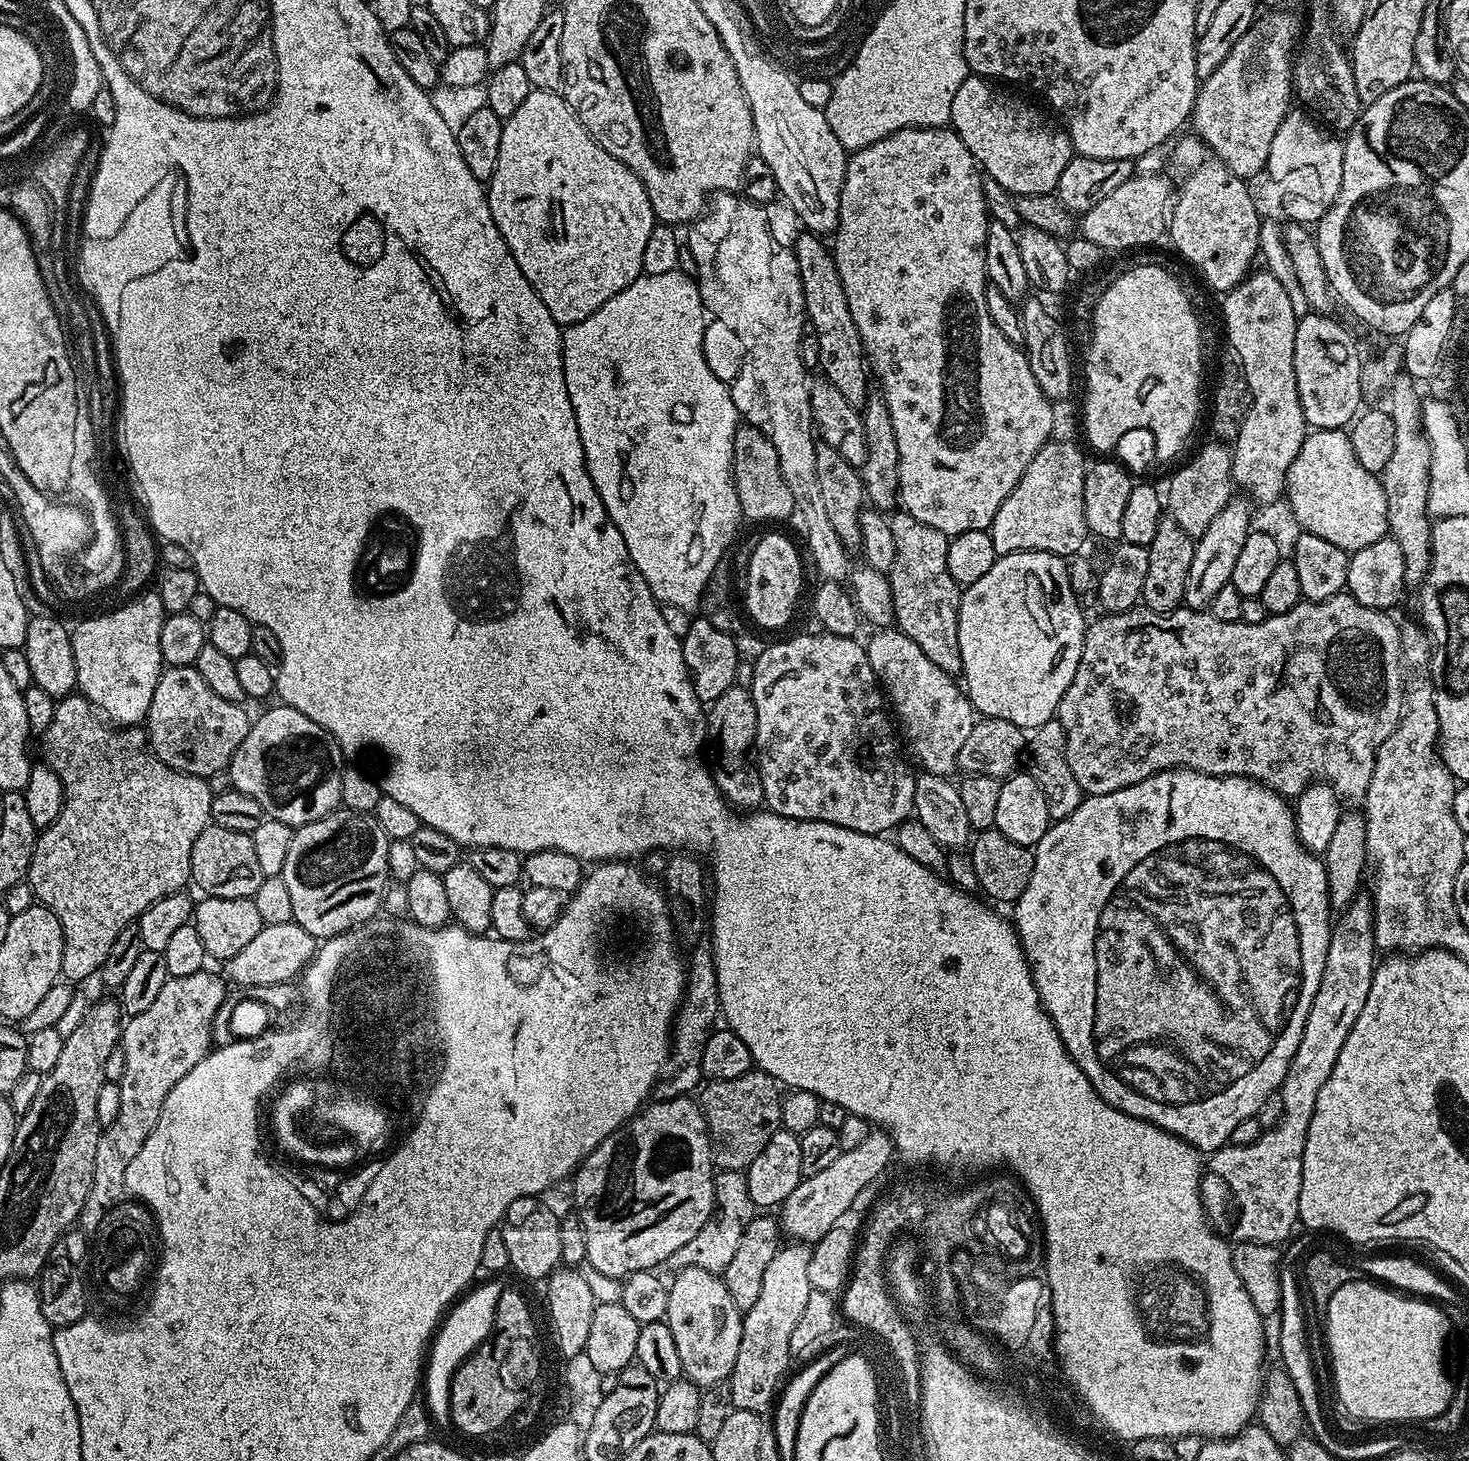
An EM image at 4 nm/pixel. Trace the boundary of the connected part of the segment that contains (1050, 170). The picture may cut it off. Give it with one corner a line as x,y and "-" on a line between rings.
969,74
962,86
958,86
958,94
954,94
951,127
960,135
962,142
966,142
970,154
978,161
979,167
986,175
998,182
999,186
1004,187
1013,197
1055,193
1058,178
1062,178
1062,170
1066,170
1074,155
1068,129
1055,119
1052,121
1046,113
1039,112
1034,105
1027,104
1000,88
1003,87
989,82
985,77

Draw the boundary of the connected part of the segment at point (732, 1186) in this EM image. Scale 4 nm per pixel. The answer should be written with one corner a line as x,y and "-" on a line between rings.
717,1171
714,1176
714,1203
710,1218
702,1226
702,1230
698,1230
698,1234
694,1234
694,1238
686,1242
686,1246
670,1254
667,1267
672,1270
697,1267
715,1274
723,1274
726,1266
730,1266
730,1261
734,1259
738,1245
742,1242
742,1234
746,1234
746,1226
750,1226
757,1214
754,1198
750,1198
747,1175
743,1171

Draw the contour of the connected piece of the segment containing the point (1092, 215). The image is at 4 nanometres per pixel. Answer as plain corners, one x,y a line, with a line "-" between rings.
1133,175
1131,180
1122,182
1118,190
1106,194
1106,198
1098,202
1098,206
1090,206
1090,210
1083,212
1078,220
1079,235
1103,250
1144,248
1147,244
1154,243
1166,232
1166,209
1170,204
1168,191
1171,188
1171,182
1164,176

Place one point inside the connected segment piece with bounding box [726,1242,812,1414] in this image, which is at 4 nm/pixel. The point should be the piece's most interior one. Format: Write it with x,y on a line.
763,1357

